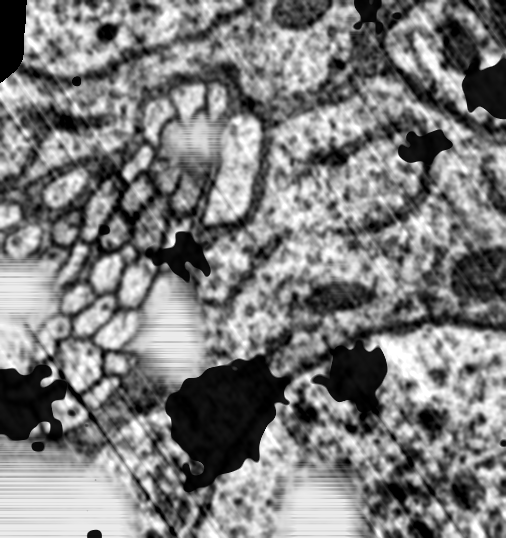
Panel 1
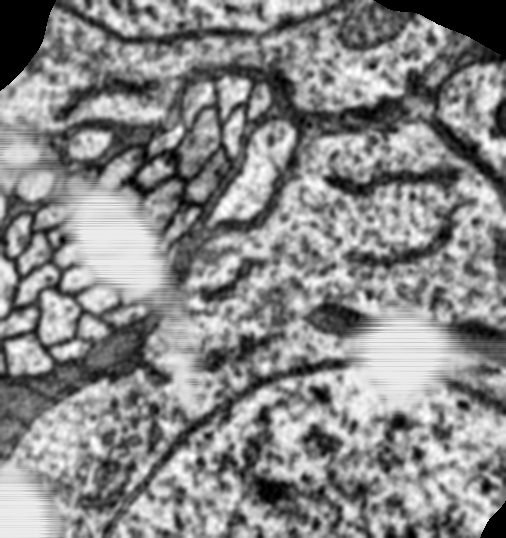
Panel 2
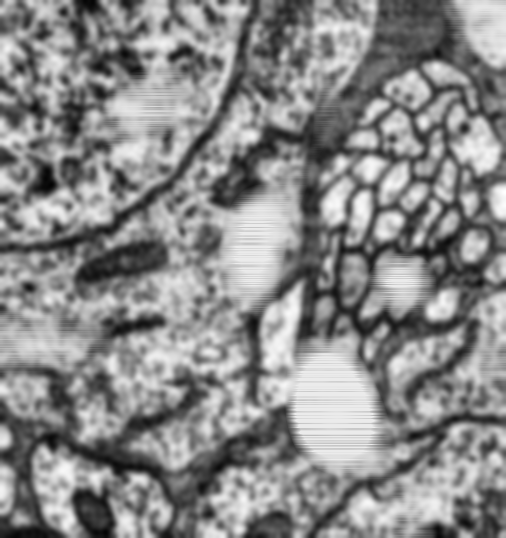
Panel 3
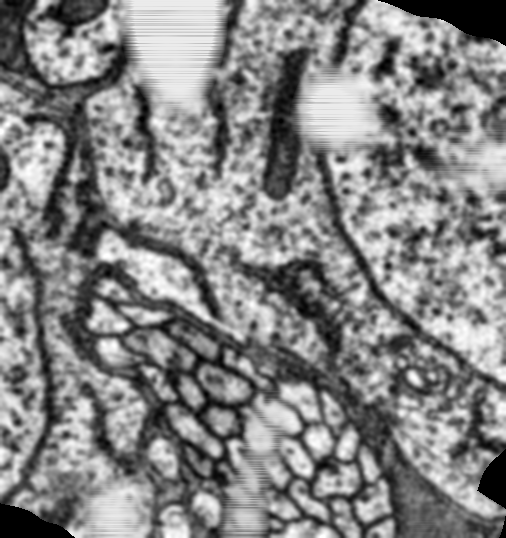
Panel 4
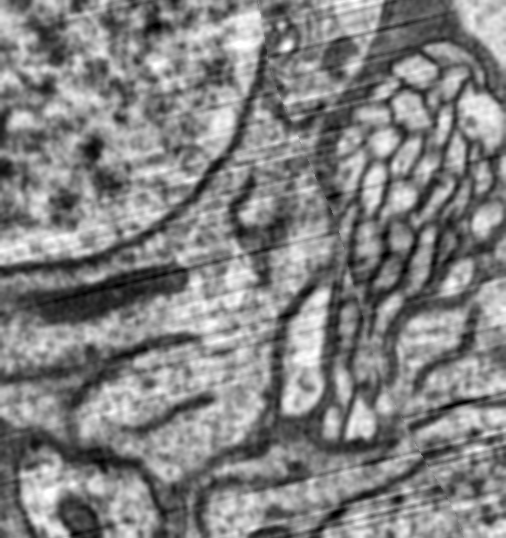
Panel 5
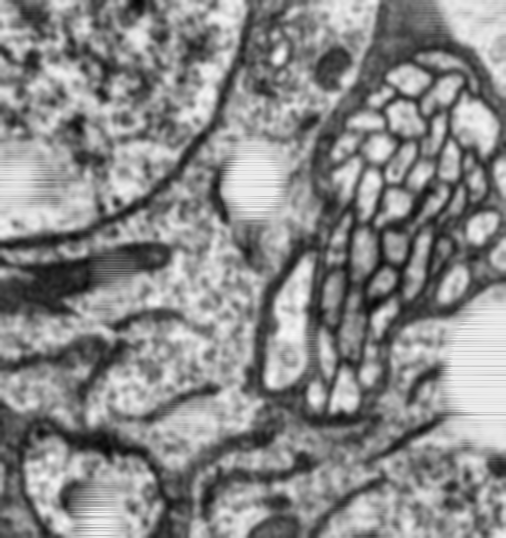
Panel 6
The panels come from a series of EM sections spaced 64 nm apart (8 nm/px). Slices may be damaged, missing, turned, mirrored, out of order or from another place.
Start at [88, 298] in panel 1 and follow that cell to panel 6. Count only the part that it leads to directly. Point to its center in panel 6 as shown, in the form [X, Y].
[424, 170]

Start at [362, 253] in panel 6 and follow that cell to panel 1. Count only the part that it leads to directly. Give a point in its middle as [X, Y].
[147, 231]

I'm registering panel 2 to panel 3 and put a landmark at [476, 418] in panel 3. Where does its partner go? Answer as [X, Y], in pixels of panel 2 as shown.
[104, 32]

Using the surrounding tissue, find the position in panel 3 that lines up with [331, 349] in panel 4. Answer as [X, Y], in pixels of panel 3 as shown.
[287, 144]

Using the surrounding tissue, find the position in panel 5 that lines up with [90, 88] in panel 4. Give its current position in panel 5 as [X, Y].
[154, 485]

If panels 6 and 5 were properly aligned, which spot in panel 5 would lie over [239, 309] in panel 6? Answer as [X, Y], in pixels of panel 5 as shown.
[257, 333]

